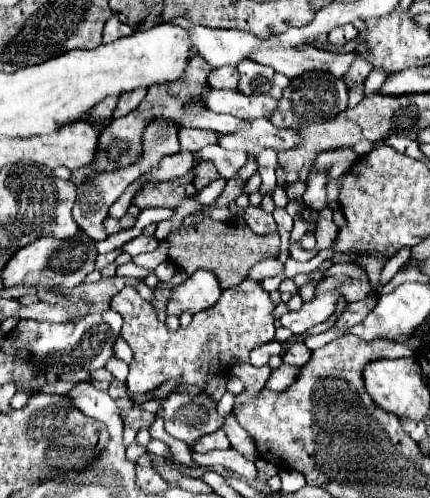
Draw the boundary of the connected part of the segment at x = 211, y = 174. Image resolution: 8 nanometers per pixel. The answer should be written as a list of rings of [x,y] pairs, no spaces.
[[[201,161],[201,163],[197,163],[195,169],[193,169],[193,173],[195,173],[195,179],[193,179],[195,189],[203,189],[203,187],[209,185],[211,181],[219,179],[219,173],[217,173],[217,169],[215,169],[215,165],[213,165],[211,161]]]

